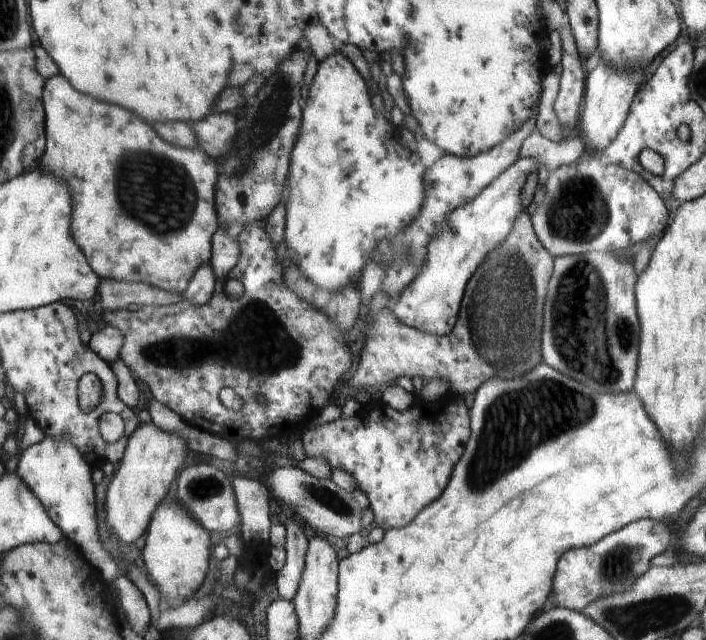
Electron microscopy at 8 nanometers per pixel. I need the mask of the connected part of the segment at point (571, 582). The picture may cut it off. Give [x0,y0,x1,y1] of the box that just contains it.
[552,519,672,613]

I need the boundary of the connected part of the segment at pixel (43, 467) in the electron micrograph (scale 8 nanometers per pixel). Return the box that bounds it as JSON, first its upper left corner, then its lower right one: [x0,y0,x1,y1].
[18,435,122,587]

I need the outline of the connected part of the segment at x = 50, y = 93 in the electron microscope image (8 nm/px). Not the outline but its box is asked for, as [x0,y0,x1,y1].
[45,73,220,294]

